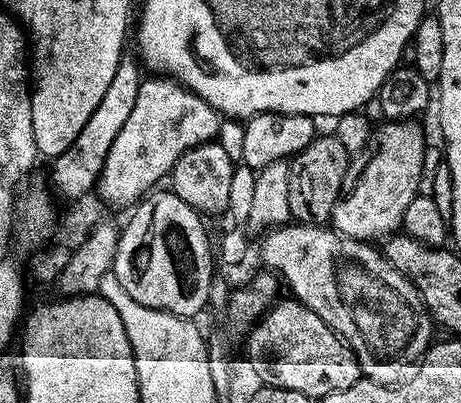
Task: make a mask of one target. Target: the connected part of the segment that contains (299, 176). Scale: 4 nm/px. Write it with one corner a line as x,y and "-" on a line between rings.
316,135
305,150
290,161
289,174
289,210
291,220
297,224
326,225
333,214
333,206
343,195
343,183
348,166
351,165
352,153
341,146
341,142
333,135

